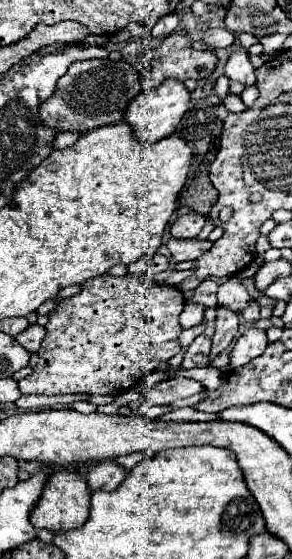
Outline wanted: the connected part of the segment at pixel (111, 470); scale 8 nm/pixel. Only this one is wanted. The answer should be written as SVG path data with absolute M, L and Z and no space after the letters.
M103 460L89 466L85 480L91 492L97 492L97 490L111 492L125 480L125 476L127 476L127 470L115 464L115 460Z

